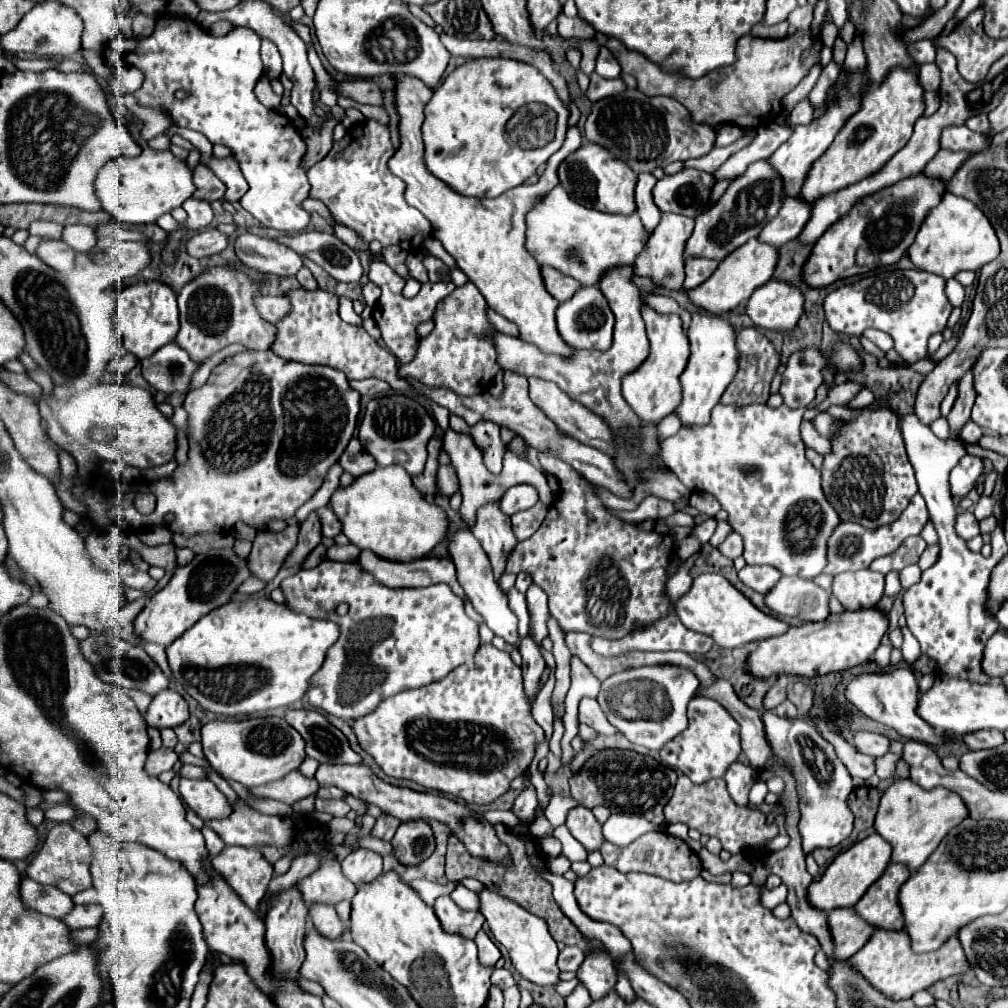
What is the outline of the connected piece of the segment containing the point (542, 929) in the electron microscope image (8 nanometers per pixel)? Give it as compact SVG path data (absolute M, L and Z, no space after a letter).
M488 888L478 892L478 900L480 900L480 912L486 918L490 932L510 952L510 960L512 960L514 968L520 972L520 976L526 980L532 980L540 986L556 984L558 974L560 974L560 970L556 966L558 946L556 946L554 938L550 936L546 922L542 918L530 914L528 910L520 908L516 902L512 902Z

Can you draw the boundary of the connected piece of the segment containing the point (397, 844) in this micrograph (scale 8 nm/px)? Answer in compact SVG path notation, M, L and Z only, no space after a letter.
M424 820L402 822L392 838L394 856L404 866L416 866L434 852L434 832Z

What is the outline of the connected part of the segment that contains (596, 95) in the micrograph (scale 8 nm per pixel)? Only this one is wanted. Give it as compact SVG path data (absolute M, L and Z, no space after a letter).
M596 72L590 76L590 86L586 90L586 96L590 98L590 102L598 102L602 98L608 98L608 96L616 96L624 90L624 82L620 78L612 78L612 80L606 80L606 78L600 78Z

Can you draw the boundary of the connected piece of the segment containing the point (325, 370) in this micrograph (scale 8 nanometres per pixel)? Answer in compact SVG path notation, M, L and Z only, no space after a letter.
M272 350L252 352L252 366L240 368L232 382L222 382L220 372L222 370L216 368L208 382L202 388L188 392L184 400L190 442L188 464L176 468L172 478L138 488L156 496L154 512L142 516L132 504L122 504L116 510L110 510L106 504L92 498L88 484L76 484L74 494L88 504L92 518L98 520L102 516L112 516L120 530L132 530L140 528L142 524L162 524L166 514L174 514L170 528L172 532L182 532L184 536L198 532L220 532L232 528L236 522L246 522L258 530L264 530L266 520L288 520L304 502L314 496L328 468L348 446L360 412L360 394L350 388L344 372L332 370L330 366L304 366L288 362L276 356Z

